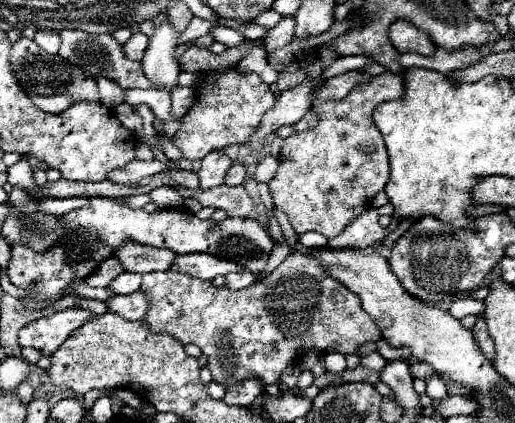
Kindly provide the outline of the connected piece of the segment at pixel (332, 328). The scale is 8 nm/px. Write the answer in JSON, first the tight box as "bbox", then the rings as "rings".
{"bbox":[139,251,381,389],"rings":[[[299,251],[291,253],[277,269],[273,269],[263,279],[257,279],[247,289],[231,291],[227,287],[213,287],[209,281],[191,279],[183,273],[163,271],[143,275],[139,291],[143,291],[149,299],[149,309],[143,319],[145,327],[149,331],[171,335],[181,343],[197,345],[209,359],[207,365],[213,375],[213,381],[225,385],[227,389],[251,377],[261,379],[263,387],[277,383],[281,373],[291,363],[295,363],[297,357],[313,349],[321,353],[353,355],[359,353],[361,345],[381,339],[377,323],[363,311],[361,299],[351,293],[343,283],[333,279],[319,263],[319,259],[301,255]]]}

